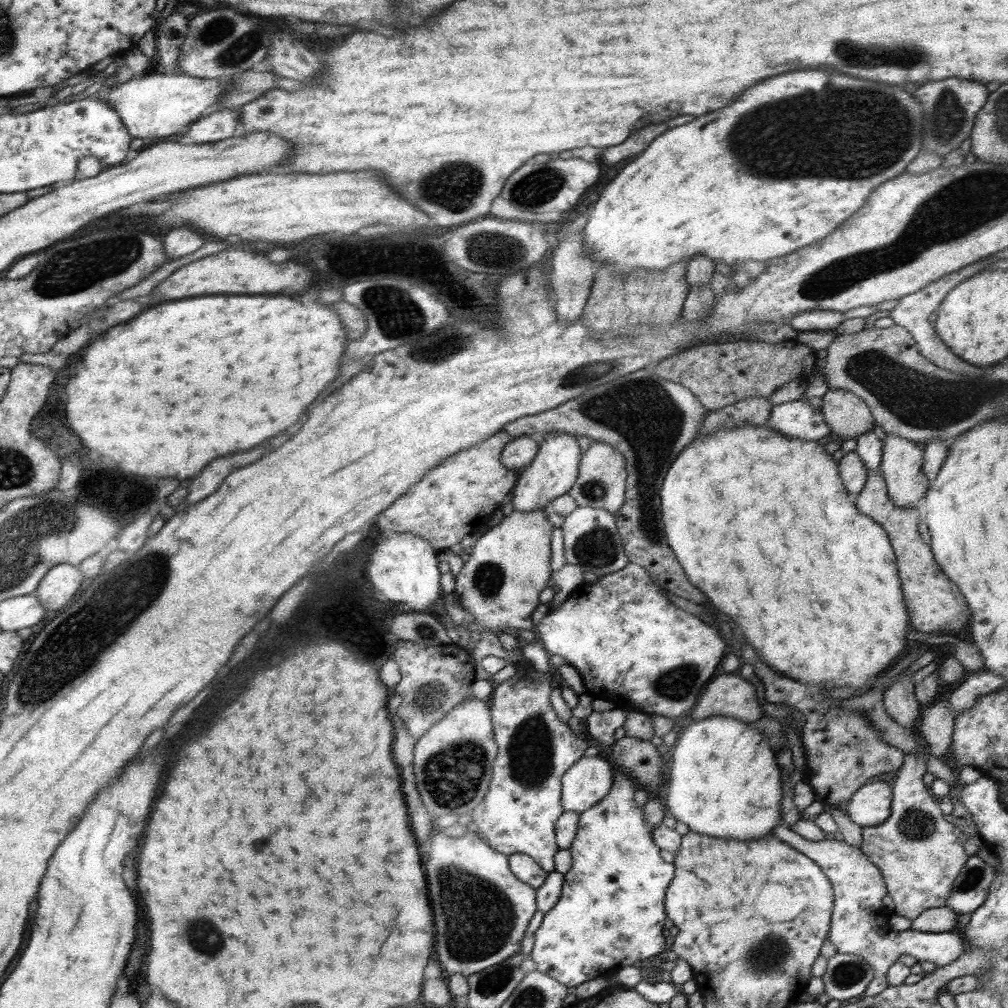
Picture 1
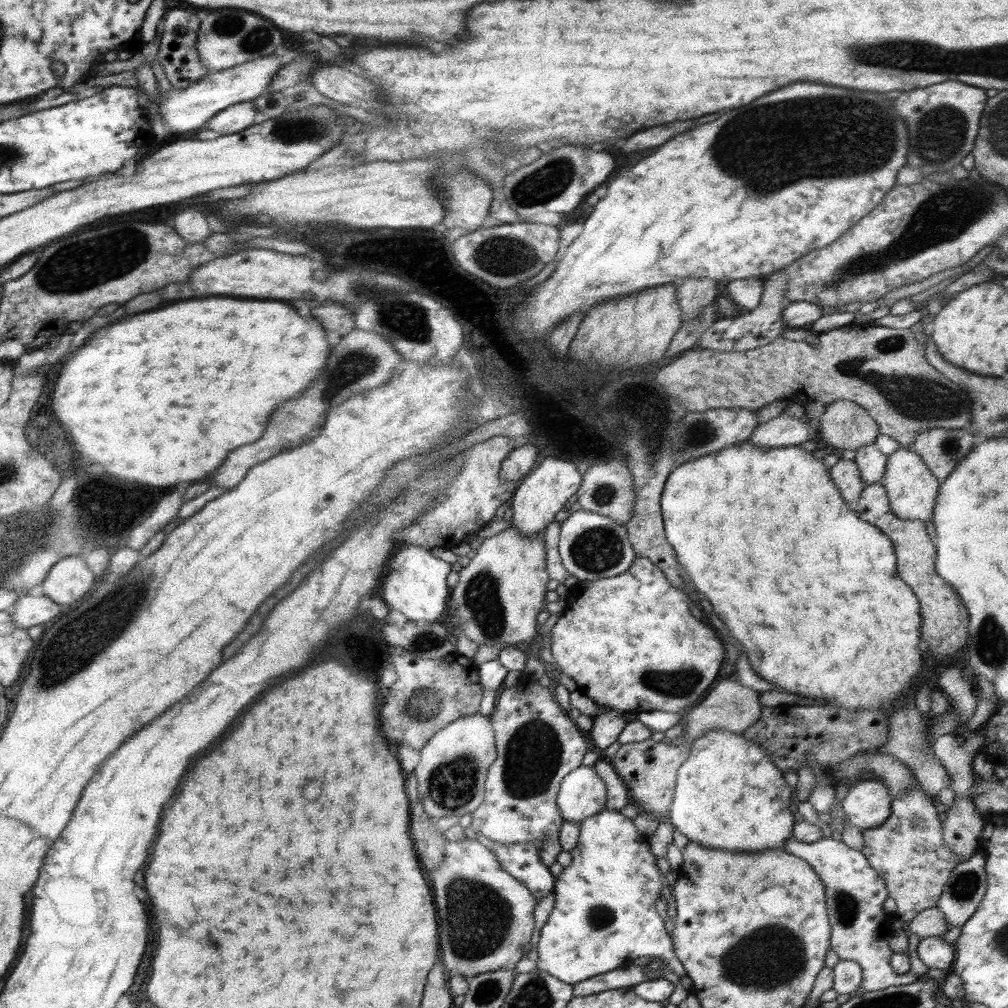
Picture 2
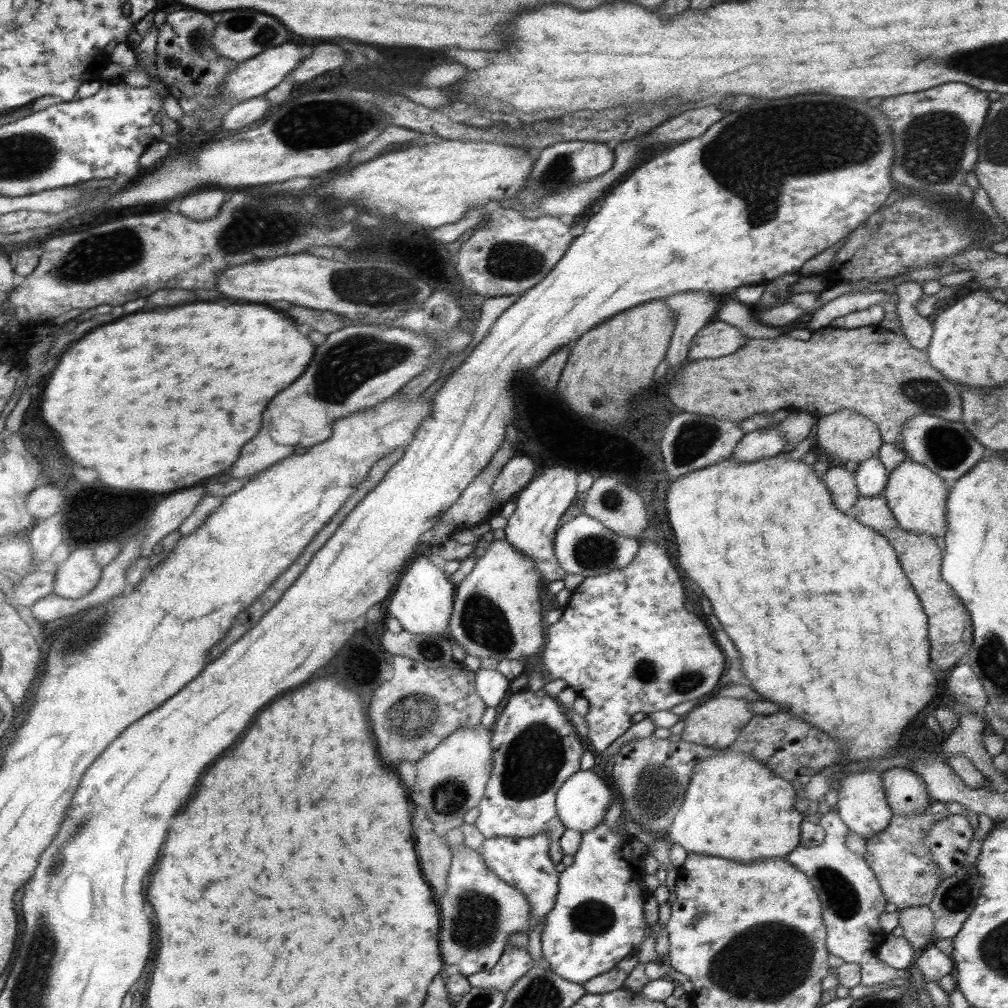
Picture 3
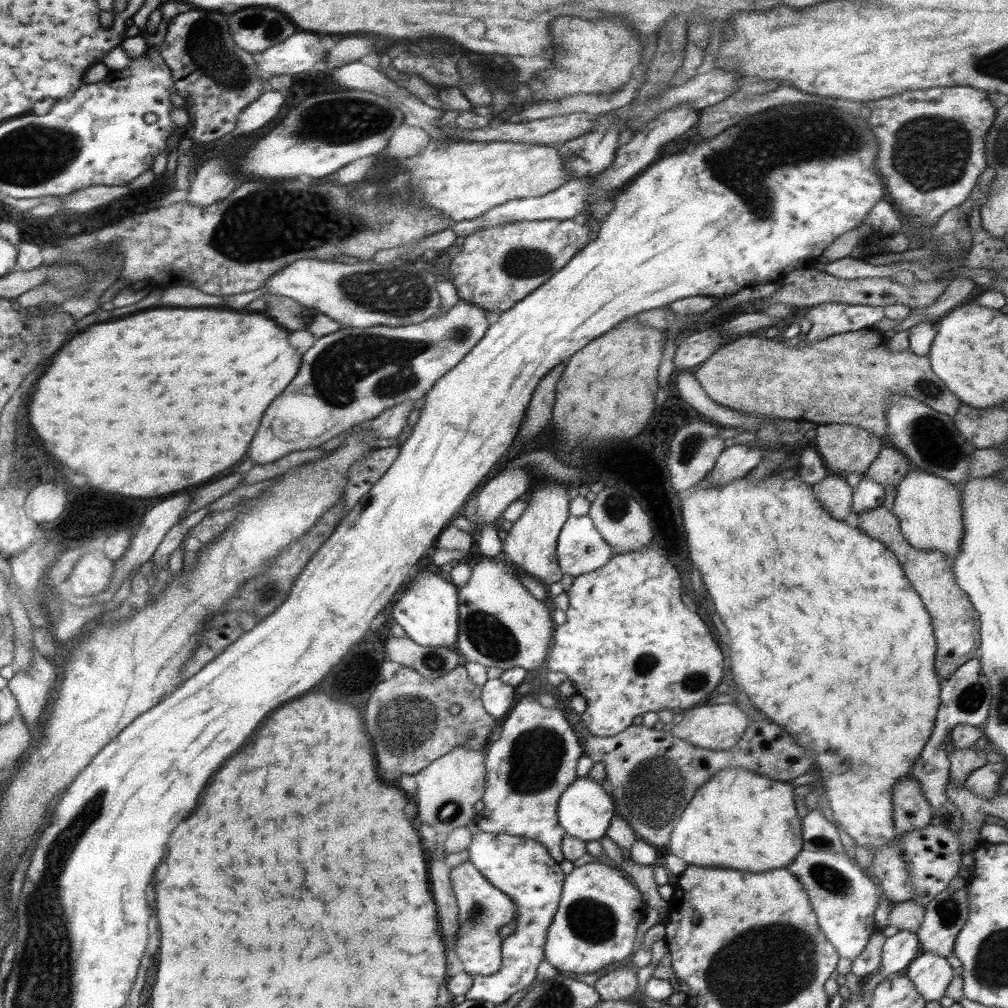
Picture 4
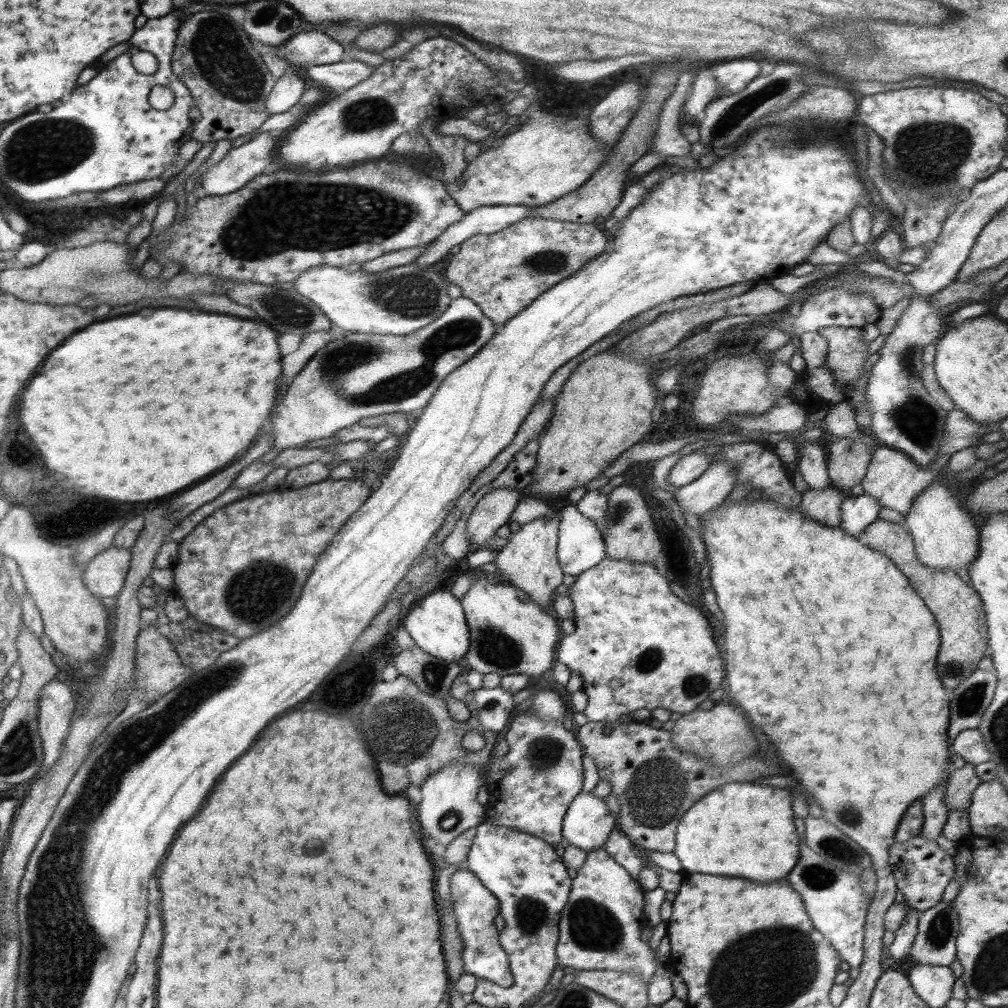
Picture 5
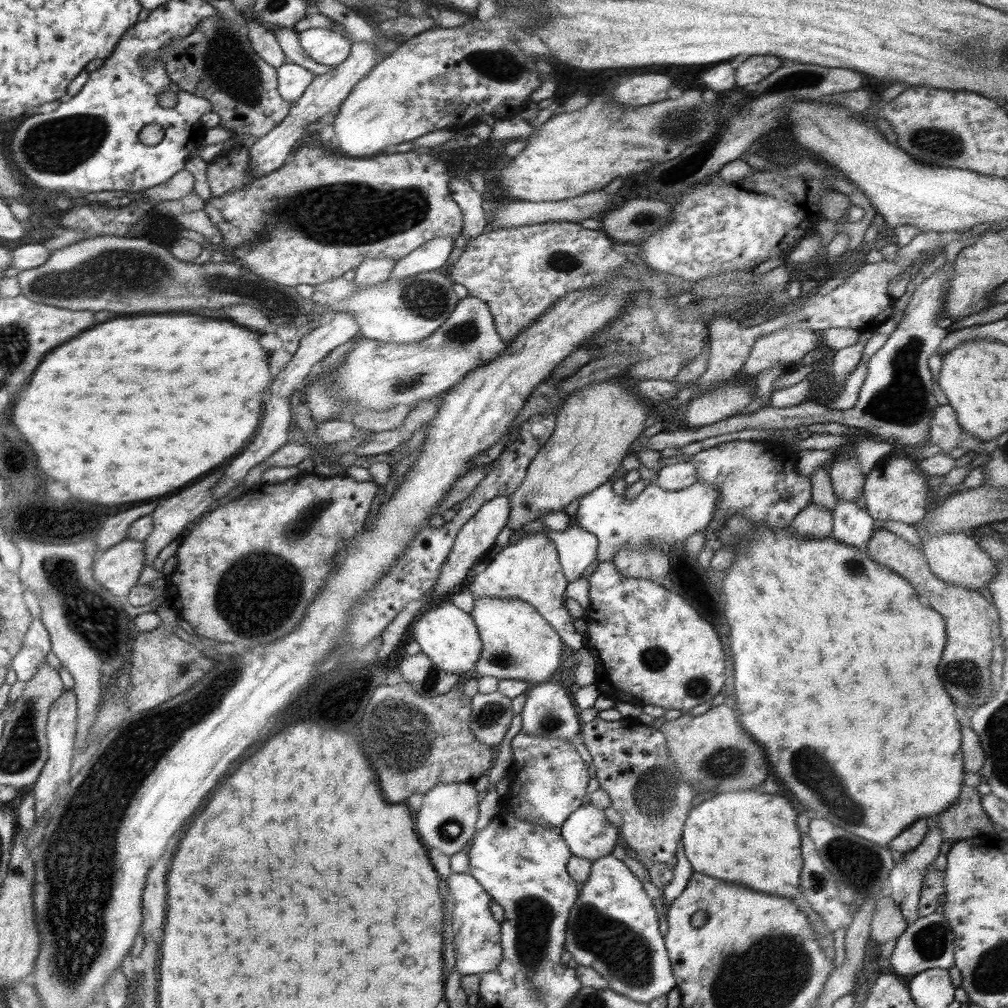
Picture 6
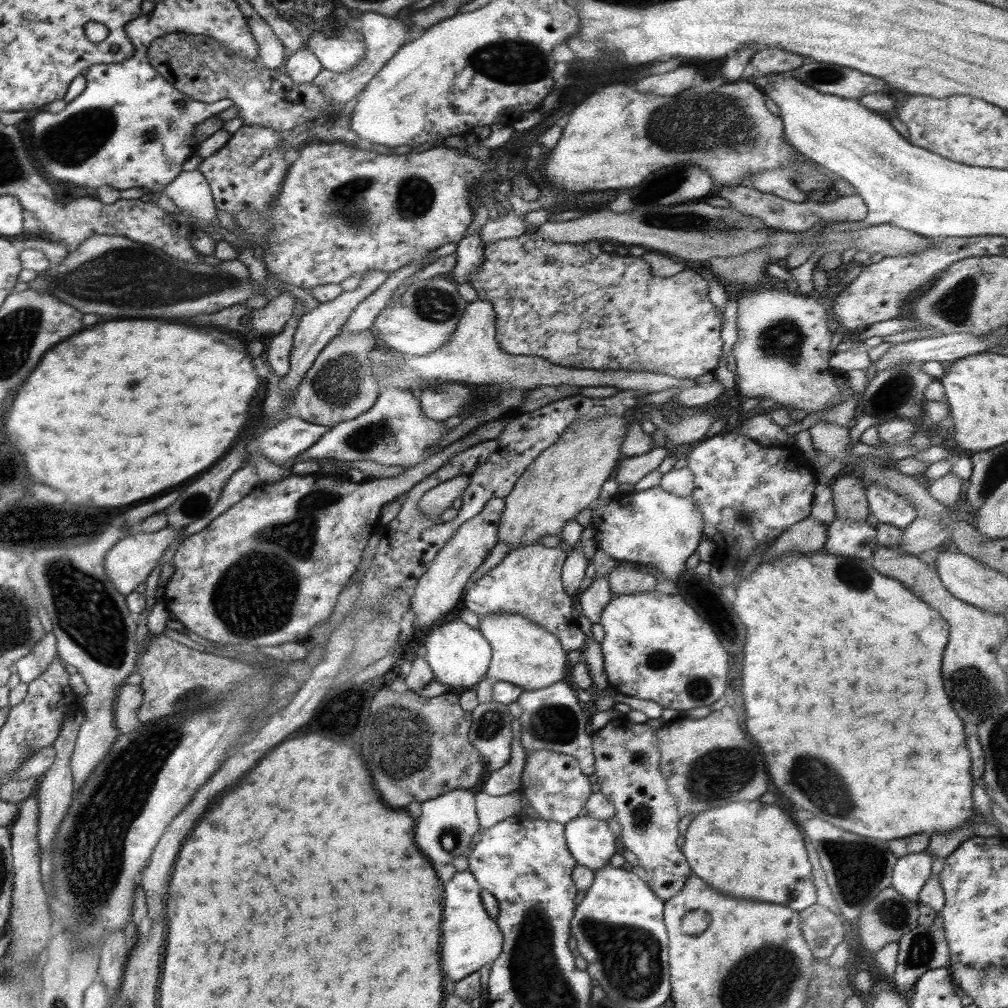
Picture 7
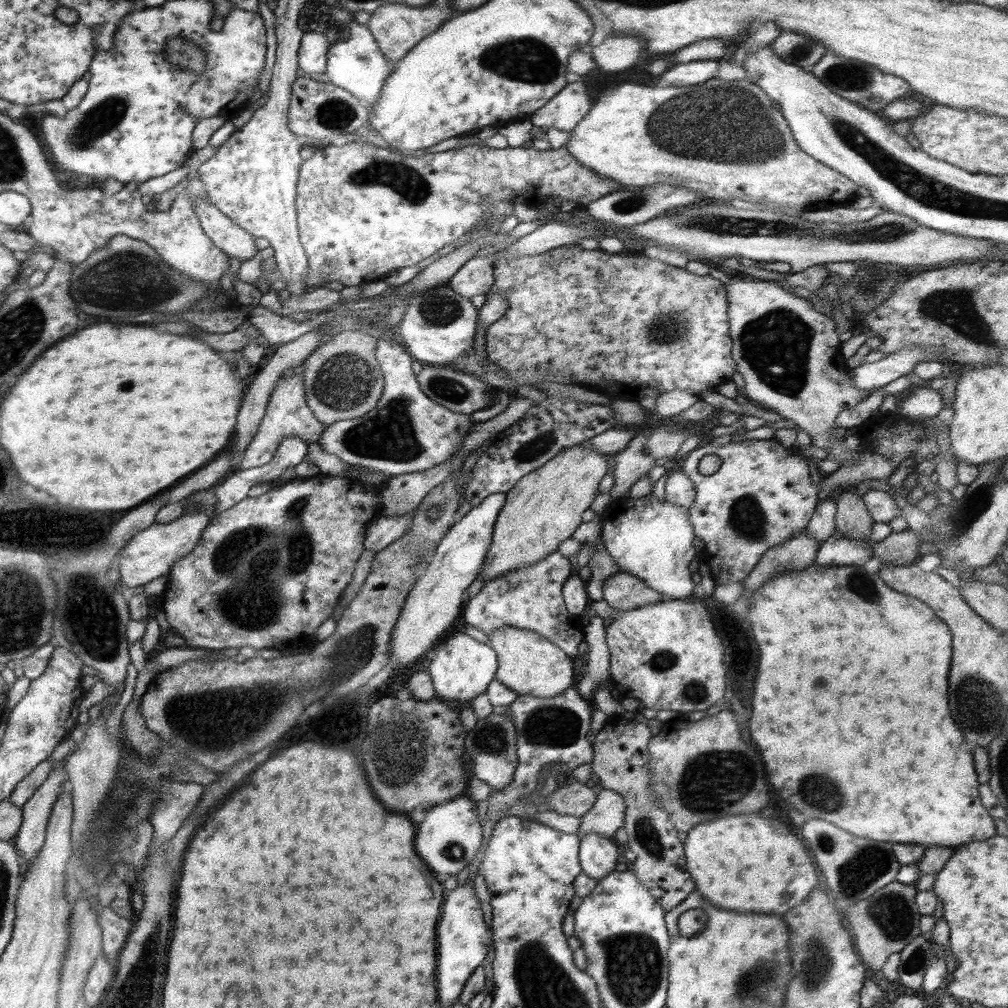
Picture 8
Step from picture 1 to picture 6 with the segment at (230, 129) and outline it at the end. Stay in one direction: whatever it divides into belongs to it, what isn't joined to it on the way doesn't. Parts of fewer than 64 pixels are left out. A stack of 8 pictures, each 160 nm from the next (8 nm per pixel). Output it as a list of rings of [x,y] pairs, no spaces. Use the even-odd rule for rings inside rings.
[[[286,62],[276,69],[278,77],[278,93],[286,102],[298,101],[302,93],[306,91],[308,85],[315,77],[310,71],[307,71],[299,64]]]

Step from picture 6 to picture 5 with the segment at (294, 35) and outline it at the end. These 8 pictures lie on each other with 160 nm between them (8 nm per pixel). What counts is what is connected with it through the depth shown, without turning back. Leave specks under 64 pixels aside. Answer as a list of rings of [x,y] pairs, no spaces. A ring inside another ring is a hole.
[[[353,59],[320,66],[312,64],[304,69],[312,80],[326,88],[334,88],[334,90],[354,88],[356,84],[366,80],[374,70],[368,63]]]

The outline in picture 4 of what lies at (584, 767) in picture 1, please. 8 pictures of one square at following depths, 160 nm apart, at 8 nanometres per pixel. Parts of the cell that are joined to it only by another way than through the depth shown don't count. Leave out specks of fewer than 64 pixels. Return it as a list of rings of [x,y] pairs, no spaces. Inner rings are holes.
[[[586,777],[577,779],[564,790],[558,801],[557,815],[559,825],[565,834],[579,838],[584,842],[600,840],[605,836],[612,817],[616,814],[613,796],[608,795],[602,785]]]

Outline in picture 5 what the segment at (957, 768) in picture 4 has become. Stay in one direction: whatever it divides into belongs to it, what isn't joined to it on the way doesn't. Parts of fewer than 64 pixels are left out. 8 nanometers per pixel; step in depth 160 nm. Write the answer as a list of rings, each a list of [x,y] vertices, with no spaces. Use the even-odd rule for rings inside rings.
[[[966,762],[962,768],[955,769],[949,774],[949,779],[945,783],[945,803],[948,809],[955,808],[968,814],[973,792],[981,783],[975,767],[976,765]]]

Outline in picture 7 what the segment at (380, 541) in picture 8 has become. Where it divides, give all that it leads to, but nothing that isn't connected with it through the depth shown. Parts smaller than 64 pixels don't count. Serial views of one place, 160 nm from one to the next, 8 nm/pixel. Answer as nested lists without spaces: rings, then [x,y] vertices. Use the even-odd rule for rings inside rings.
[[[461,474],[439,483],[421,497],[418,510],[432,519],[441,519],[445,510],[467,489],[469,480],[469,475]]]

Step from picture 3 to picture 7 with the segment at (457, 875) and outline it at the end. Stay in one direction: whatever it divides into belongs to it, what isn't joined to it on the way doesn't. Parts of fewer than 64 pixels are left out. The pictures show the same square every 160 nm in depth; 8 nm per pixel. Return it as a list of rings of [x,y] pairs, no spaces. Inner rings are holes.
[[[470,871],[458,872],[444,886],[444,912],[442,912],[442,970],[446,970],[446,978],[452,982],[458,982],[461,978],[472,974],[496,960],[502,952],[503,934],[498,928],[497,922],[486,913],[480,891],[483,888],[478,884]]]

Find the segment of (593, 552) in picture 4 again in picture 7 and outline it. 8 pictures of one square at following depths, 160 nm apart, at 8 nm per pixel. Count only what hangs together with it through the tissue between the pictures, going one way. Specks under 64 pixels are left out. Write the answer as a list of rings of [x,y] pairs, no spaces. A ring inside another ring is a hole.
[[[580,541],[571,547],[563,564],[560,581],[564,591],[577,603],[579,598],[578,590],[580,590],[580,584],[585,578],[585,571],[590,560],[584,557]]]

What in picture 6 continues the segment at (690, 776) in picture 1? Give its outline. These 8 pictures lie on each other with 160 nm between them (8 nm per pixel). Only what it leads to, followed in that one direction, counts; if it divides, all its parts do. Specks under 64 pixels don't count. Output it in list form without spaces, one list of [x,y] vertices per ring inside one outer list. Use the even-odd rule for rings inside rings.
[[[750,790],[728,792],[706,799],[690,810],[681,839],[688,862],[696,872],[792,898],[809,915],[810,903],[804,900],[800,888],[803,858],[796,818],[796,810],[784,796]]]

